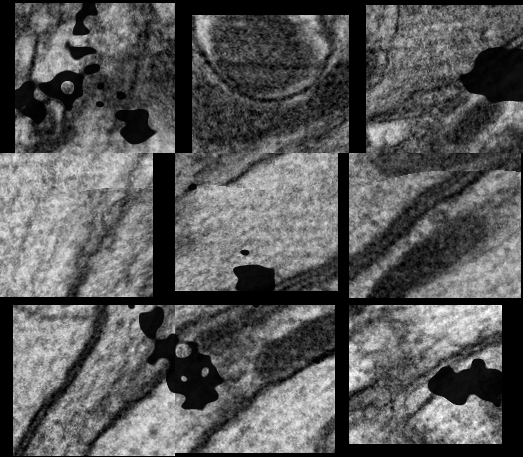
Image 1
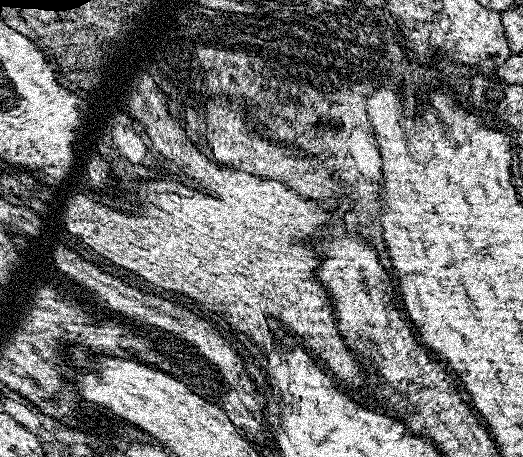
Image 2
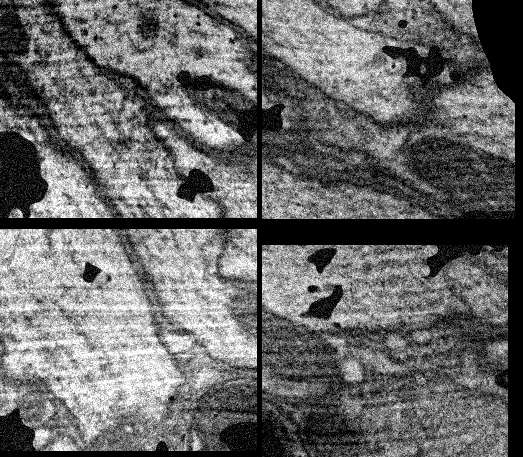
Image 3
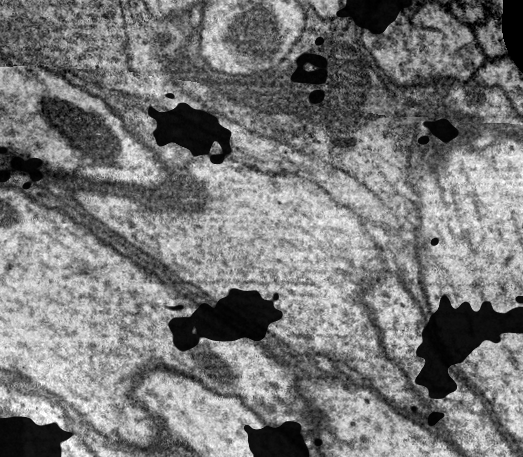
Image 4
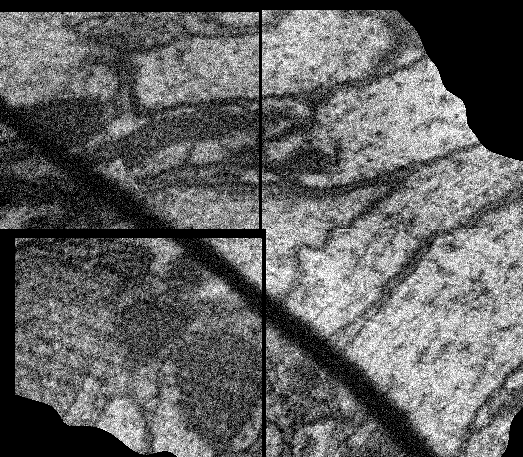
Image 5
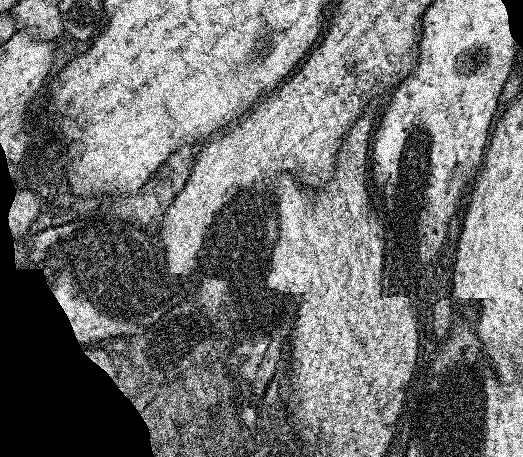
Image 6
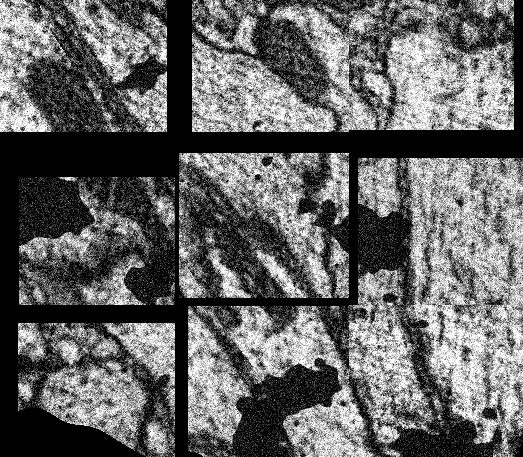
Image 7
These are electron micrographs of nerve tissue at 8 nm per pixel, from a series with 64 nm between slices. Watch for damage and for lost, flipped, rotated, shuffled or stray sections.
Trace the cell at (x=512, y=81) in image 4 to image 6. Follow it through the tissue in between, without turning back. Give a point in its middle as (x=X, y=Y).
(x=37, y=15)

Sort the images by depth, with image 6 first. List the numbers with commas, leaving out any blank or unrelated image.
6, 3, 7, 5, 1, 2, 4

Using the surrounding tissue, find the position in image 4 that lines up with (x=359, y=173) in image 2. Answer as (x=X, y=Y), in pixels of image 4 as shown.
(x=380, y=181)

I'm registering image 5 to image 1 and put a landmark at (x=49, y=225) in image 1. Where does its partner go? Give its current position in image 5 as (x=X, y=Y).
(x=398, y=351)

